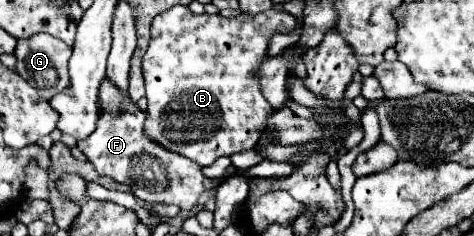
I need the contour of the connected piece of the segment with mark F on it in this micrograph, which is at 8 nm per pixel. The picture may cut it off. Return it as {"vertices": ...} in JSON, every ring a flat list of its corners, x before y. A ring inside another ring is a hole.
{"vertices":[[109,78,101,82,99,98,101,116,97,120,97,130,89,138,77,142,77,148,87,156,95,170,115,182,131,186,131,192,147,204,175,204,181,210,191,210,197,204,199,194,209,188,209,178,203,176,201,166,149,140,143,126,145,113,139,110,137,102,133,102,125,90,117,88]]}

